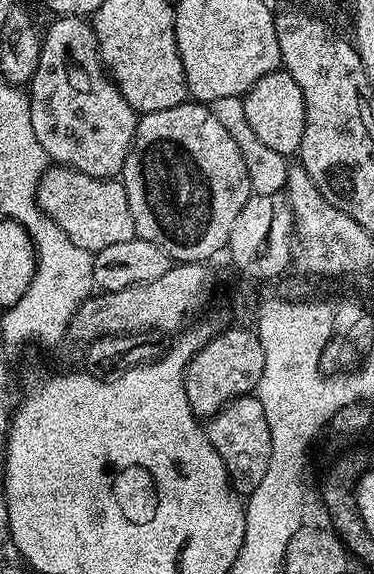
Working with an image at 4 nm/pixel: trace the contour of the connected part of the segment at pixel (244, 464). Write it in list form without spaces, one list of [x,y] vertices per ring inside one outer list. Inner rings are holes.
[[[245,396],[226,403],[217,414],[207,419],[206,429],[210,444],[214,444],[214,452],[218,452],[222,464],[226,464],[232,487],[241,496],[252,494],[270,464],[270,424],[266,424],[266,412],[262,412],[259,397]]]

